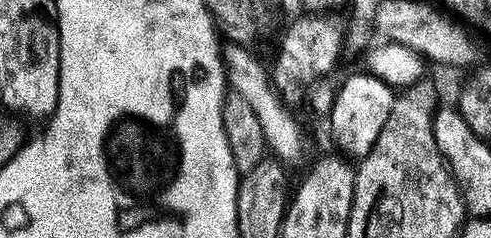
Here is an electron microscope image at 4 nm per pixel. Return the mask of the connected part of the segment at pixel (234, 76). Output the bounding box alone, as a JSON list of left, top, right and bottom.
[224,44,305,163]

